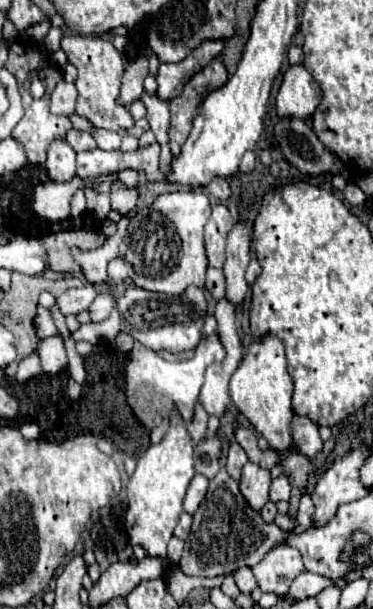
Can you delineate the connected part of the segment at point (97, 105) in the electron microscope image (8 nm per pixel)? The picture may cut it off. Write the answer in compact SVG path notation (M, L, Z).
M64 37L62 39L62 51L68 57L68 63L72 63L78 69L76 89L78 89L78 101L76 101L76 113L84 119L88 119L94 127L102 127L108 131L126 131L134 125L134 119L126 105L118 103L120 95L120 79L124 73L124 55L106 39L102 37Z

